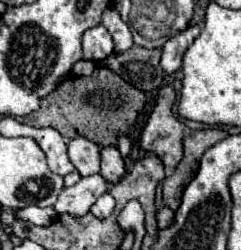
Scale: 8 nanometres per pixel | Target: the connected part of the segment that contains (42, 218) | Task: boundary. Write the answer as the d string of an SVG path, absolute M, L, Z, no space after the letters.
M25 207L17 213L17 217L23 217L25 221L29 223L35 223L35 225L49 225L51 221L55 221L57 213L53 207L45 207L45 209L39 209L39 207Z

